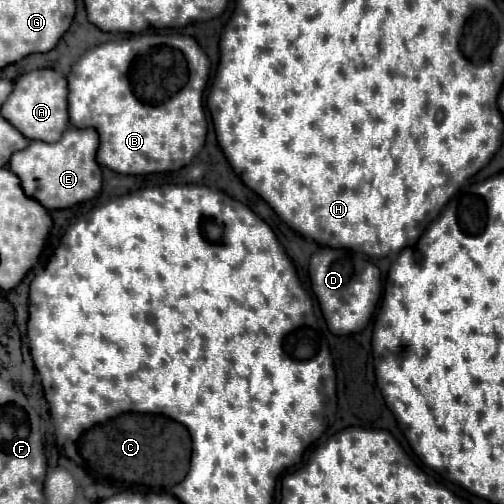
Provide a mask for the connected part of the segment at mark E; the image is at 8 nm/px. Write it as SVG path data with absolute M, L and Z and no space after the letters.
M71 127L55 143L31 141L31 145L25 147L25 151L17 151L17 155L13 155L13 159L9 161L9 169L19 175L23 191L29 197L35 197L47 209L65 209L91 199L101 189L103 173L101 165L95 159L97 147L99 135L93 127Z

